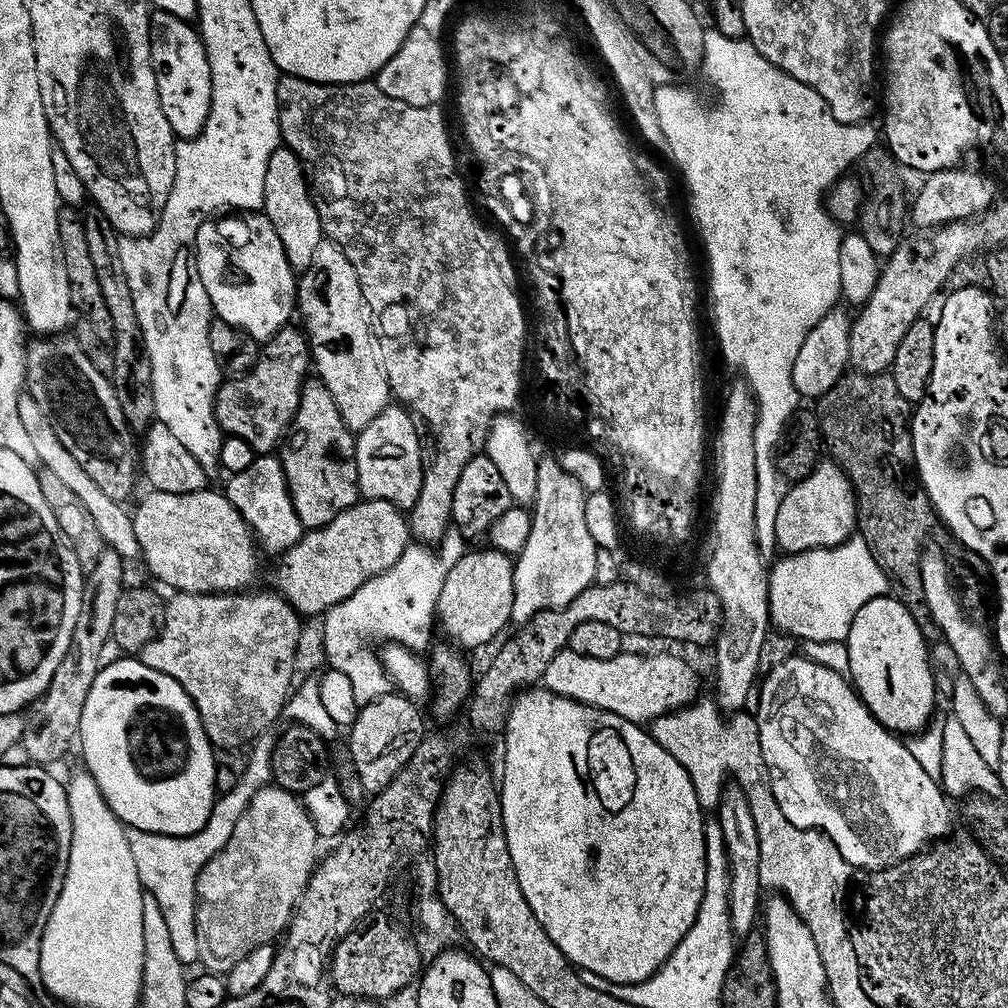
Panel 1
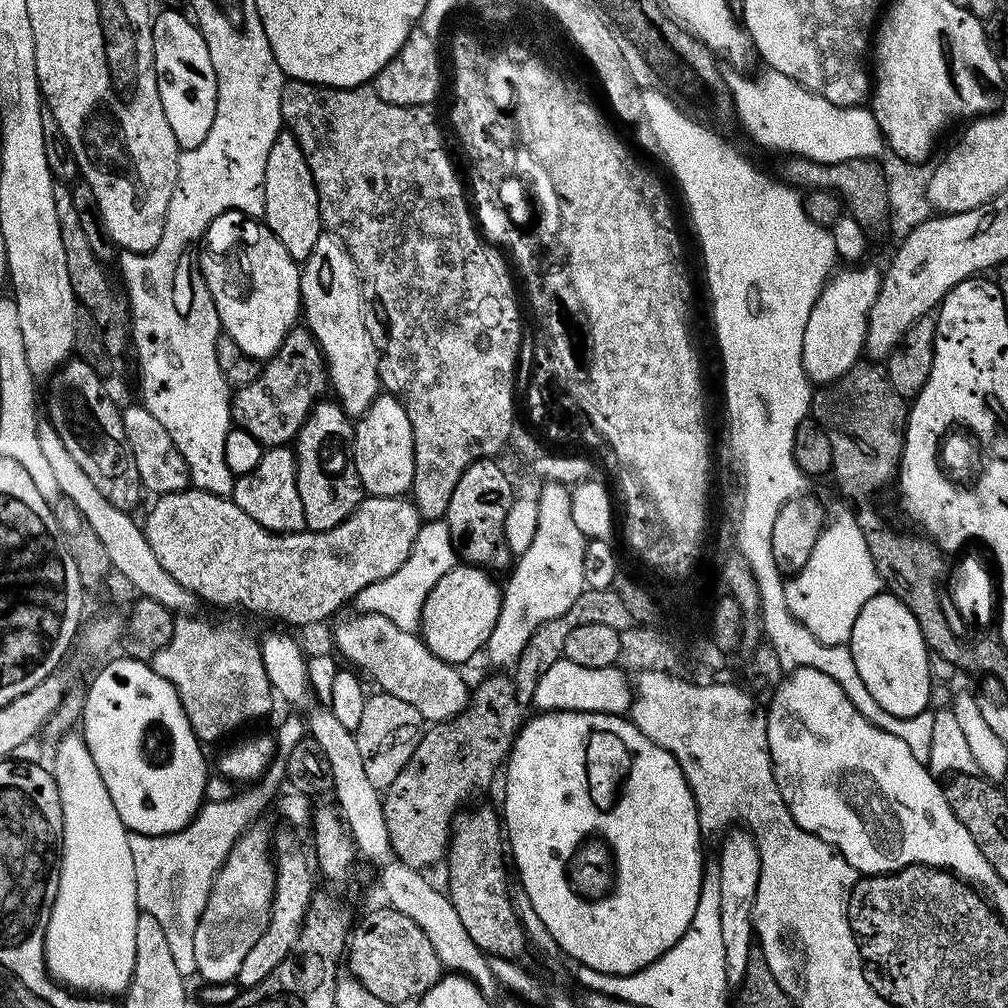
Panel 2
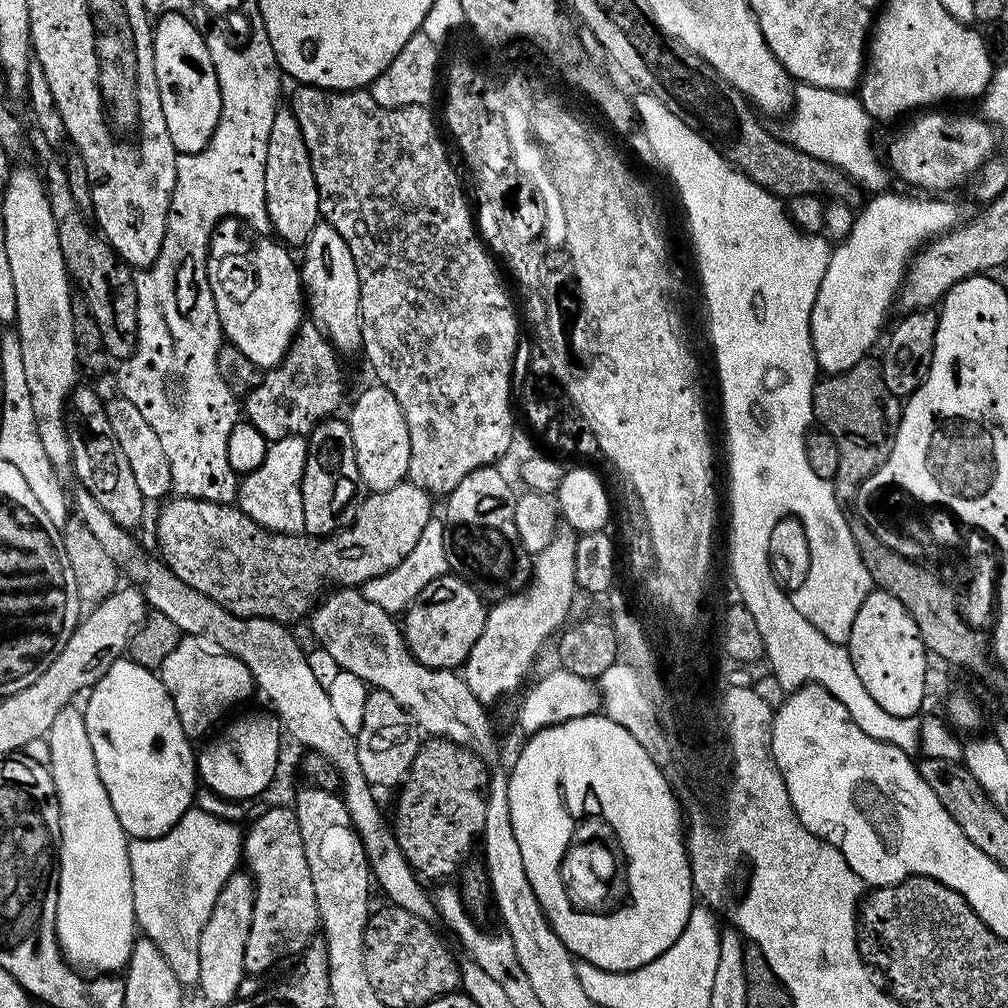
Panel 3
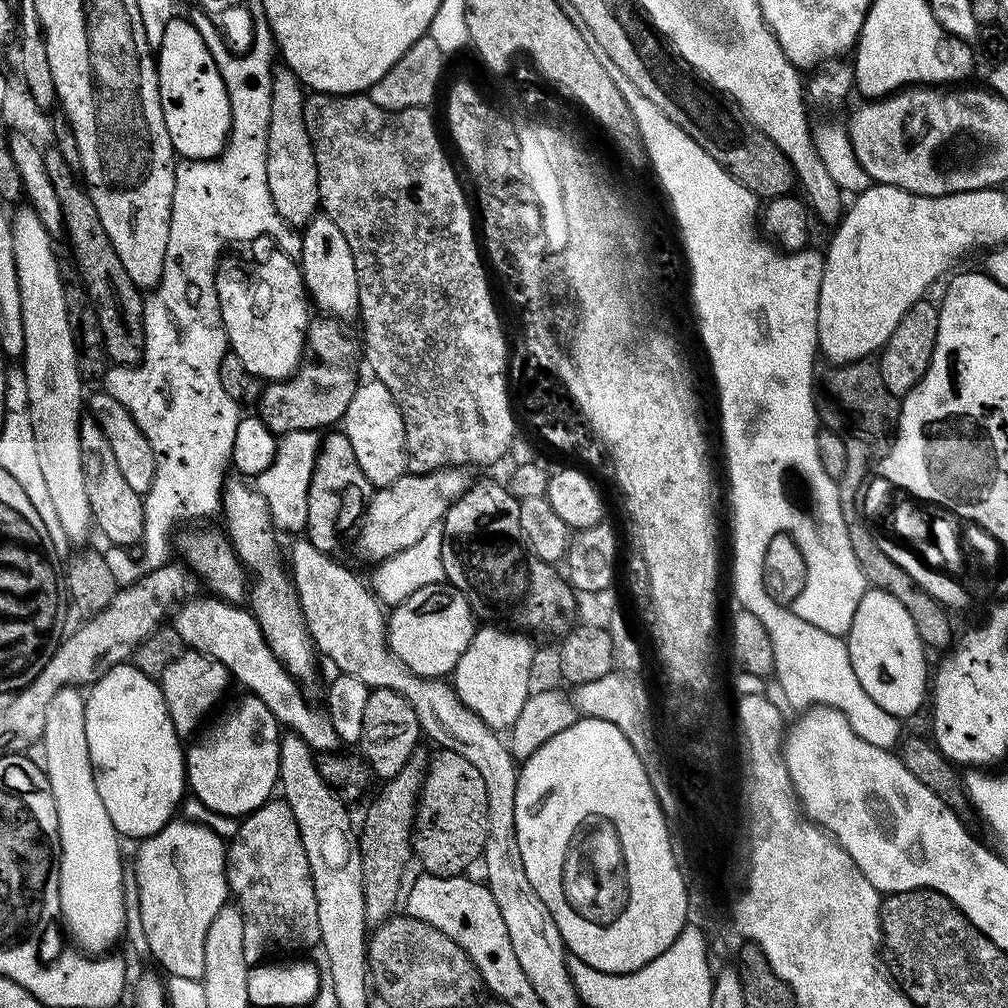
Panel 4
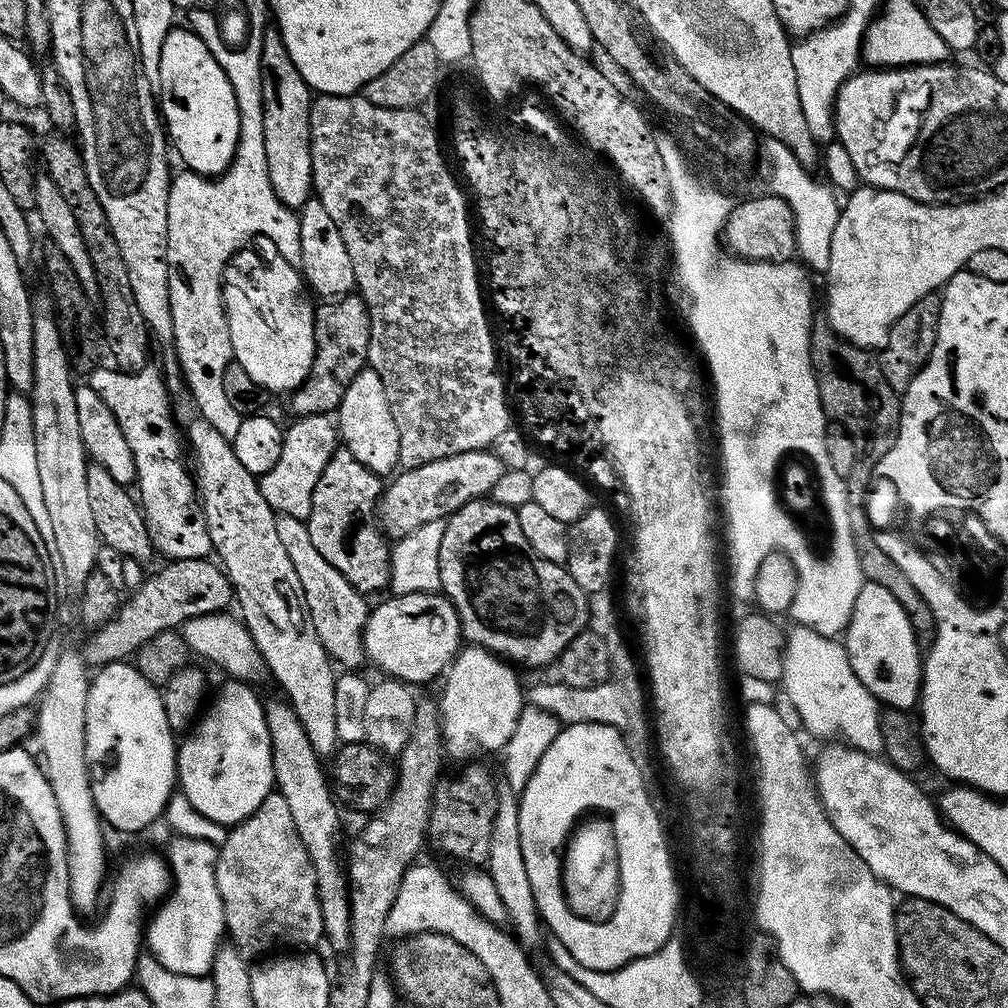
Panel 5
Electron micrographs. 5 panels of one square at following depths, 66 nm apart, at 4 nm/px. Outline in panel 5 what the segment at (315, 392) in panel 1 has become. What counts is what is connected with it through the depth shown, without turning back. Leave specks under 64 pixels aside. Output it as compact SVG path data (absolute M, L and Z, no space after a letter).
M338 446L330 462L326 462L326 470L322 470L322 478L318 478L318 486L314 486L314 498L306 521L315 549L345 576L350 586L354 586L363 594L380 592L383 588L387 589L390 584L390 562L392 561L390 540L384 535L376 514L376 505L381 491L381 477L366 466L362 466L362 462L358 462L358 458L354 458L354 454L350 454L348 448Z

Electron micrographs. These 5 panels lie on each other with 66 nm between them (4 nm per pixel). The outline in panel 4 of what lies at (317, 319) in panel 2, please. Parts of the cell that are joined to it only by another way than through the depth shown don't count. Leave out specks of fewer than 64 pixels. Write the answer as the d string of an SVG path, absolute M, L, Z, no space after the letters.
M317 214L308 221L302 232L302 254L298 257L301 272L304 274L304 286L310 297L311 303L316 304L321 313L337 318L355 317L360 310L358 302L358 274L354 270L354 254L350 254L350 245L346 243L346 237L342 230L334 226L329 216Z

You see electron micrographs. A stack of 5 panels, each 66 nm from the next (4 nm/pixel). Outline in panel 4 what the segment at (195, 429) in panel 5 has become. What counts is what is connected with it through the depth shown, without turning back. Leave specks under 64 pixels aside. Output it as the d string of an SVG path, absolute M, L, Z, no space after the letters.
M229 479L225 483L222 493L222 528L232 541L232 548L241 564L254 577L250 584L250 611L264 631L270 650L274 650L276 657L284 661L285 668L297 681L316 680L318 652L313 647L311 634L307 630L299 594L286 567L285 557L280 557L280 544L276 541L278 532L273 525L272 515L255 487L248 485L247 488L243 479L235 479Z

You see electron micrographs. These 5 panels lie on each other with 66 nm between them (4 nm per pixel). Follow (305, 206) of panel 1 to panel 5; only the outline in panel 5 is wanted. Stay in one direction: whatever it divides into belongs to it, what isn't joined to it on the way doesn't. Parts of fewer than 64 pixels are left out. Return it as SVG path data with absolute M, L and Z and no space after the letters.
M275 26L264 29L260 65L264 107L262 130L266 137L270 186L274 186L274 192L287 208L299 210L314 196L310 154L310 110L314 93L302 78L302 74L298 74L298 66L294 66L294 61L290 59L290 50L286 50L280 29Z

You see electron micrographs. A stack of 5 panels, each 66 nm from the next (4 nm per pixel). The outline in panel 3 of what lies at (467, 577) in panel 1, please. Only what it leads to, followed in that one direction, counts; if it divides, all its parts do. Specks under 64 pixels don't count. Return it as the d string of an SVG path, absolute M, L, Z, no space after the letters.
M463 575L434 578L402 616L405 641L414 658L432 668L459 669L486 626L486 601Z

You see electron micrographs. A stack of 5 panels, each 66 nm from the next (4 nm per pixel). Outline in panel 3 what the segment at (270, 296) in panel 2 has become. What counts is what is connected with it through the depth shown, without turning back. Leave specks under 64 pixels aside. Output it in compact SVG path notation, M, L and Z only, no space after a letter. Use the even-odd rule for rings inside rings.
M212 231L212 241L208 243L208 277L210 278L210 290L214 294L214 302L218 310L220 319L220 331L226 337L227 343L238 346L250 362L254 362L261 368L267 370L275 368L280 363L280 359L288 353L288 348L292 345L292 340L296 332L300 329L302 317L300 317L300 308L302 312L302 272L292 261L292 256L283 243L275 239L257 238L256 248L252 250L252 268L246 268L250 280L254 282L254 272L260 274L260 288L254 294L254 302L242 304L242 306L232 306L226 300L226 284L220 286L220 274L224 268L220 268L220 231ZM276 243L276 244L275 244ZM288 251L288 252L287 252Z

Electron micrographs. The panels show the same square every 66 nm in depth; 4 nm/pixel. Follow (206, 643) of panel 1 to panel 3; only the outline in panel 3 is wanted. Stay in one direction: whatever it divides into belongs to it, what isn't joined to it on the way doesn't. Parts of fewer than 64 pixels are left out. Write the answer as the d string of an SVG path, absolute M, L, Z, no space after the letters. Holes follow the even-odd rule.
M181 635L180 641L160 663L158 675L166 686L178 710L182 730L190 738L207 737L212 727L231 710L254 692L250 670L237 656L219 650L200 648L201 641L195 636ZM212 651L212 652L207 652Z

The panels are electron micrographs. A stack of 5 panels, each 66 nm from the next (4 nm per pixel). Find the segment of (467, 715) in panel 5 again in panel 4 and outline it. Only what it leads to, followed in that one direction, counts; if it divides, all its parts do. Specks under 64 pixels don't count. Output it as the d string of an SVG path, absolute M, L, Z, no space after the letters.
M477 627L470 646L466 646L466 654L458 658L458 666L450 673L450 683L460 702L495 730L511 729L530 695L532 644L528 640L531 639L519 631L511 631Z

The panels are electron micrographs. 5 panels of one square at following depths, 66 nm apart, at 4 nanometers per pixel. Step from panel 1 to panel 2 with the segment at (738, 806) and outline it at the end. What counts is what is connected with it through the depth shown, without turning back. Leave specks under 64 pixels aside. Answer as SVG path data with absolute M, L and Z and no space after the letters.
M733 827L723 833L718 863L718 894L722 905L722 946L726 953L726 978L729 985L744 981L750 950L754 947L752 911L758 894L758 878L762 874L762 858L756 839L743 827Z

